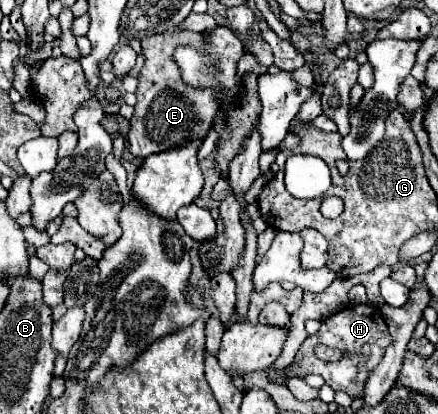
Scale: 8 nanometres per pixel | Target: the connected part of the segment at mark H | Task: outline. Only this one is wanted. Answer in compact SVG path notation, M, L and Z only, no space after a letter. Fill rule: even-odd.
M371 304L347 306L347 308L339 310L337 314L325 318L319 332L315 336L309 336L301 344L301 348L297 352L299 355L295 357L293 364L288 367L287 374L289 377L299 378L308 374L323 376L325 382L333 390L341 390L341 392L347 392L351 398L357 398L357 396L363 396L368 372L377 366L377 362L381 362L381 358L385 354L385 348L389 344L391 344L391 334L387 330L387 324L385 324L379 308L375 308ZM315 342L323 342L331 348L339 348L343 352L343 357L337 362L325 362L317 359L316 356L305 356L305 354L313 354Z

